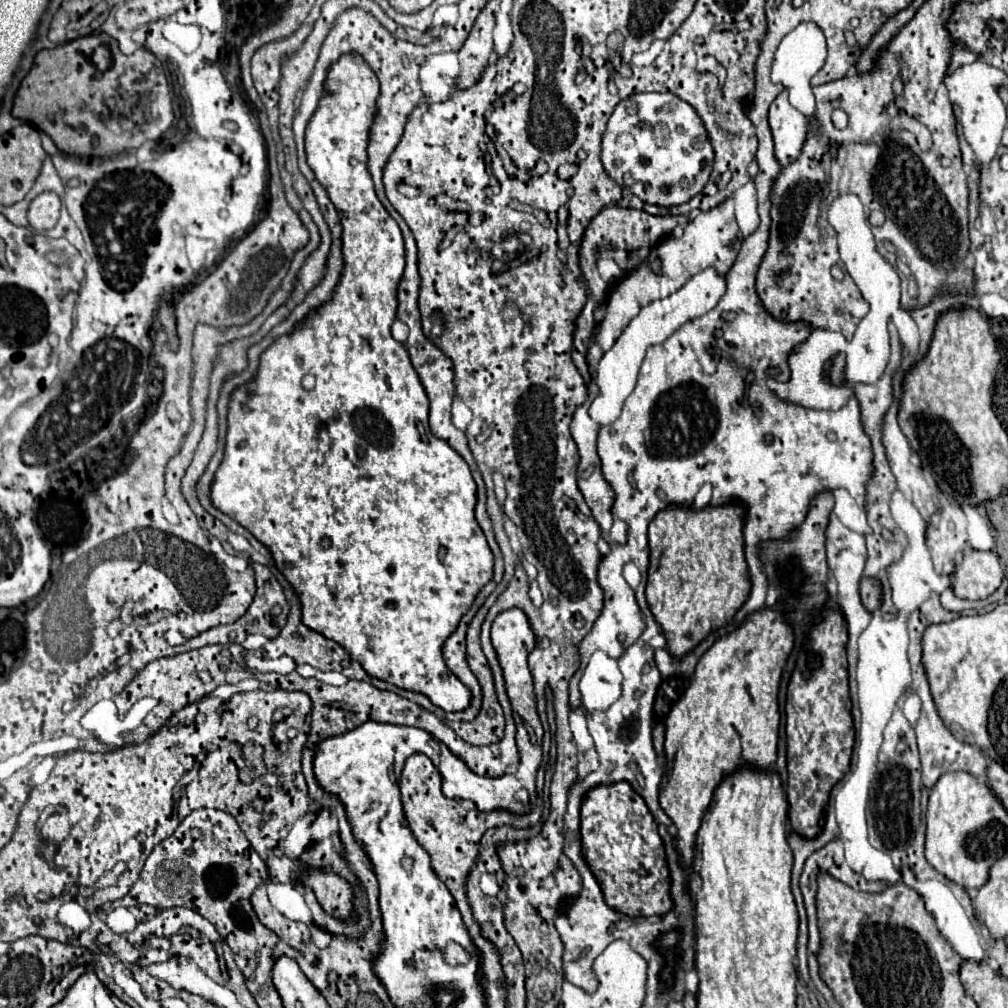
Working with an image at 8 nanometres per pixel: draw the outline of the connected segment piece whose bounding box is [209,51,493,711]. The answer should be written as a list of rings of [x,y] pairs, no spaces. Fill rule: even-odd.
[[[349,51],[343,53],[327,73],[327,79],[323,83],[323,97],[319,99],[319,107],[311,115],[307,129],[305,129],[305,151],[307,151],[307,163],[313,169],[317,181],[325,185],[325,191],[335,207],[339,207],[341,213],[341,227],[343,227],[343,261],[345,269],[341,273],[339,283],[335,285],[333,297],[311,309],[311,313],[299,321],[291,333],[277,337],[259,357],[259,367],[253,379],[241,387],[237,387],[231,393],[229,399],[229,415],[227,415],[227,443],[225,443],[225,455],[215,471],[209,495],[211,503],[223,511],[225,515],[233,517],[239,525],[243,525],[247,531],[251,531],[265,547],[269,547],[277,569],[285,575],[285,579],[293,585],[293,589],[299,595],[301,607],[303,607],[303,623],[325,635],[327,639],[333,639],[339,643],[353,661],[361,663],[361,667],[381,681],[393,683],[399,689],[423,693],[431,699],[433,705],[441,707],[443,711],[463,711],[469,701],[471,693],[469,689],[447,669],[445,661],[441,659],[441,647],[445,639],[457,629],[459,619],[467,613],[471,607],[475,595],[479,589],[491,581],[493,577],[493,553],[489,551],[489,545],[485,541],[485,535],[481,527],[475,521],[473,507],[475,507],[475,481],[471,477],[469,465],[463,461],[463,457],[451,449],[441,439],[421,439],[421,433],[417,431],[419,425],[427,423],[429,413],[429,401],[425,395],[425,389],[419,381],[419,375],[411,367],[409,353],[405,347],[391,337],[391,323],[397,315],[397,283],[403,275],[405,267],[405,247],[401,229],[395,223],[395,219],[385,211],[381,201],[375,195],[371,175],[367,171],[367,159],[365,159],[365,147],[367,147],[367,135],[375,111],[375,99],[379,91],[379,81],[373,73],[373,69],[367,65],[367,61],[357,53]],[[303,375],[315,375],[315,387],[311,391],[305,391],[301,387]]]

